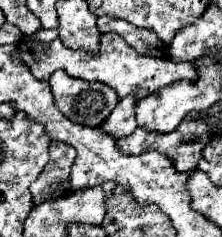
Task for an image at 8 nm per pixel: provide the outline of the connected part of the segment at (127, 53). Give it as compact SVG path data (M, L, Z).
M102 33L100 37L100 51L96 55L88 55L84 51L72 51L68 47L62 45L60 39L54 39L50 43L36 43L36 41L20 41L20 57L22 61L30 67L32 75L40 81L48 81L50 75L56 69L64 69L68 75L78 77L78 79L86 79L86 81L102 81L106 85L110 85L120 99L124 99L126 95L132 95L136 101L156 93L158 89L172 85L176 81L196 81L198 79L198 71L194 63L172 63L170 59L160 59L160 57L146 57L146 55L138 55L130 45L126 45L124 39L120 39L118 35L112 33Z

